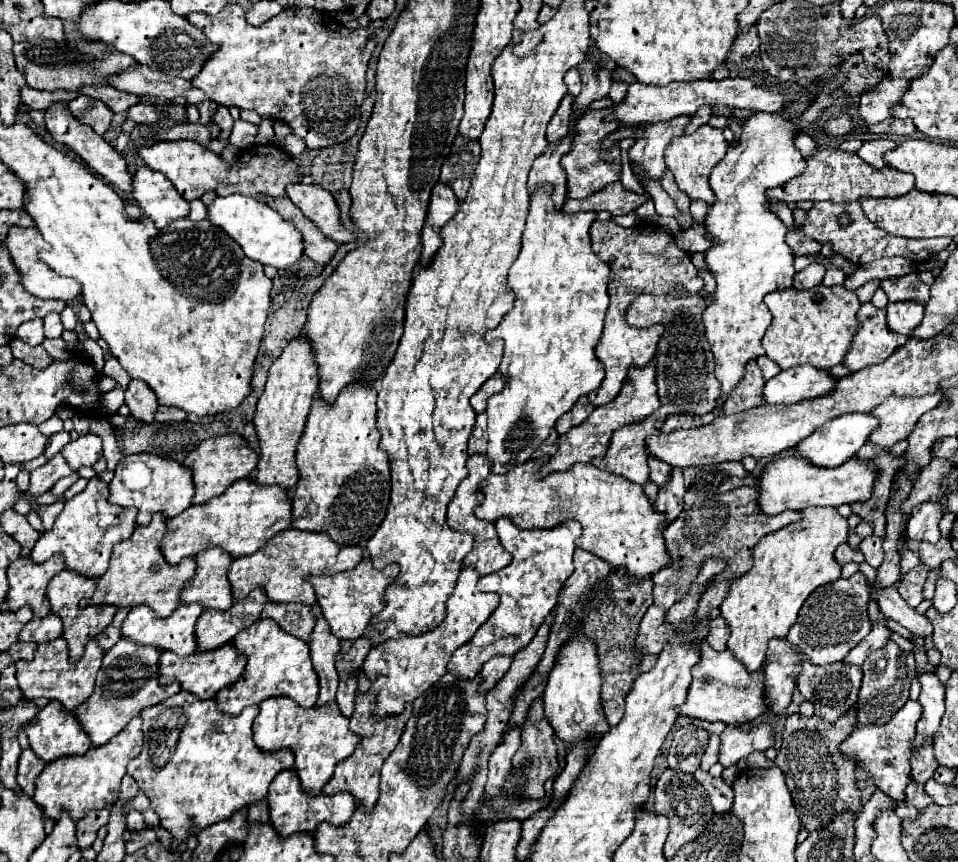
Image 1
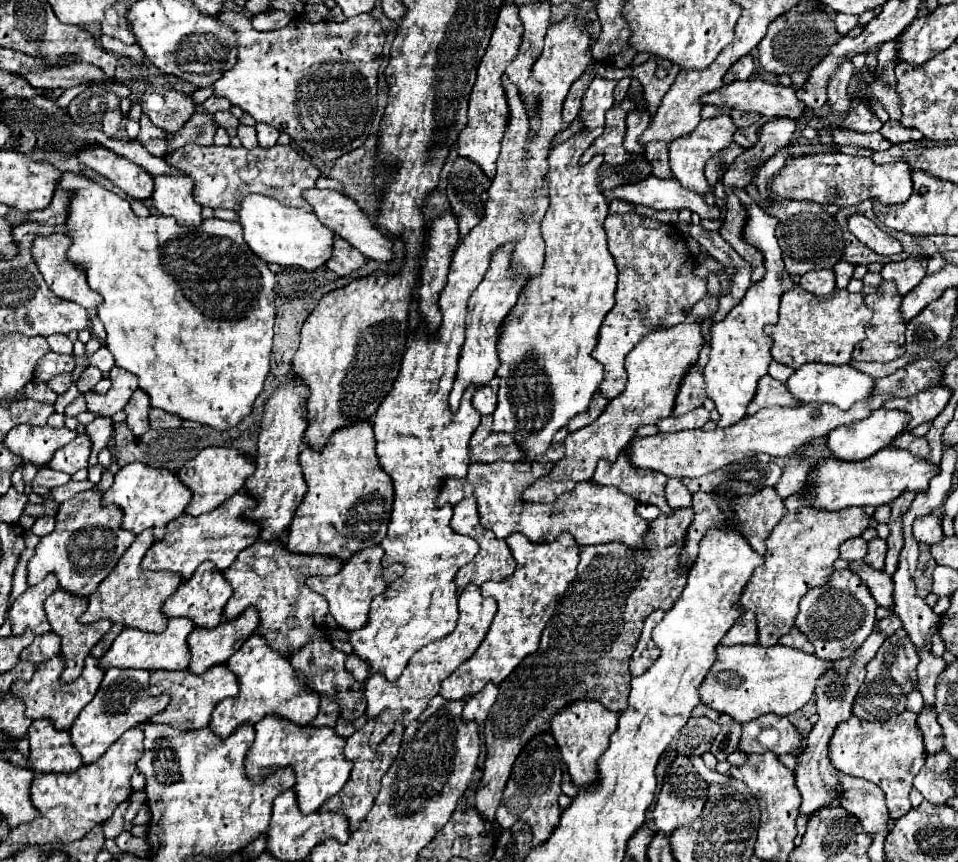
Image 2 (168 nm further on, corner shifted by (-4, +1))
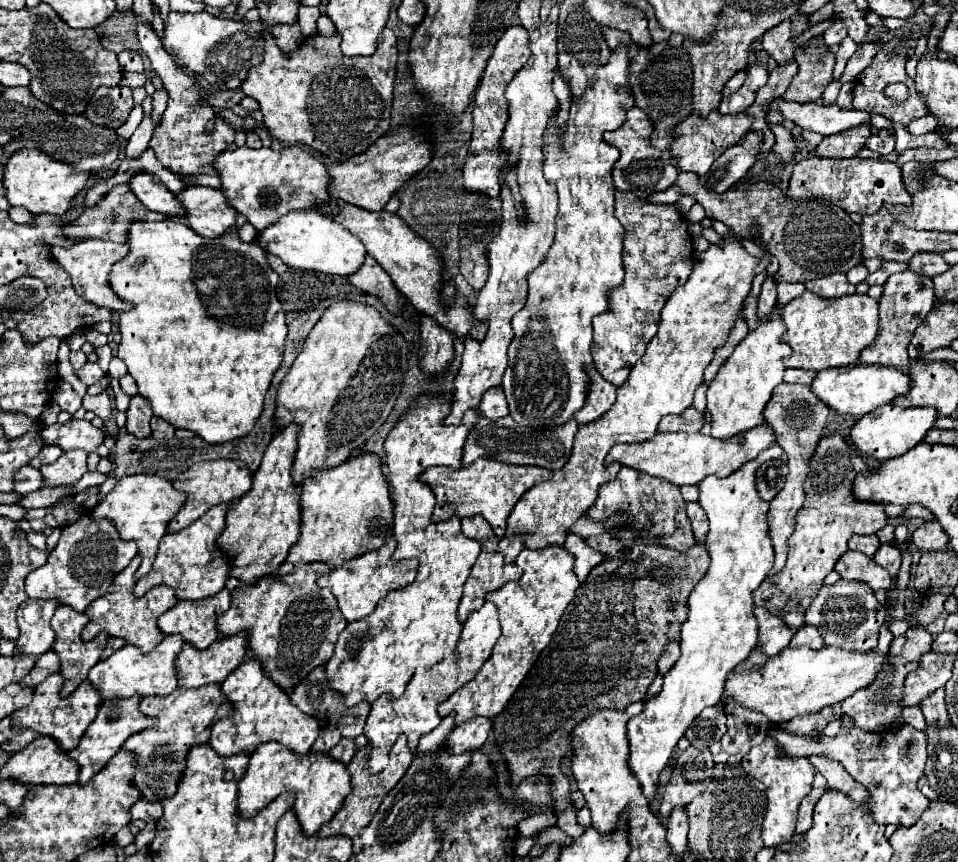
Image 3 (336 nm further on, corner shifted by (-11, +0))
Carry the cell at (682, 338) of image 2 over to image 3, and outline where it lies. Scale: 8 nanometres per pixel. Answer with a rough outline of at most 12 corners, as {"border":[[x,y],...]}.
{"border":[[695,255],[615,405],[523,493],[499,549],[563,545],[615,479],[617,443],[691,403],[767,259]]}

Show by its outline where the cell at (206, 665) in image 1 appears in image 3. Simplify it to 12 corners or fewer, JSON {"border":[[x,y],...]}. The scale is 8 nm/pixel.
{"border":[[221,685],[149,695],[159,721],[123,749],[139,755],[135,787],[173,795],[191,745],[233,715]]}

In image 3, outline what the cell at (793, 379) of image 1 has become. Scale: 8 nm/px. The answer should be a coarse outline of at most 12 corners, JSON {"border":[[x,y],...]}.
{"border":[[881,365],[819,371],[811,391],[861,417],[909,391],[909,375]]}

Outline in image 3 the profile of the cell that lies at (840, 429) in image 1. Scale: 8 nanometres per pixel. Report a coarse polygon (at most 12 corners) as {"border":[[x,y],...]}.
{"border":[[883,405],[851,427],[863,457],[893,459],[921,443],[933,407]]}

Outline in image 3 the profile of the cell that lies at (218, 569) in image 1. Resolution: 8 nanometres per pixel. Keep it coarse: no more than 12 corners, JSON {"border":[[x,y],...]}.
{"border":[[229,589],[201,601],[179,601],[159,617],[165,635],[179,633],[197,649],[217,637]]}

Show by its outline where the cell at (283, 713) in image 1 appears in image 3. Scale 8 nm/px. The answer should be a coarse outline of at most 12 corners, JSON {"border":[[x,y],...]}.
{"border":[[261,743],[239,783],[255,815],[283,791],[313,835],[351,791],[329,753],[293,755]]}

